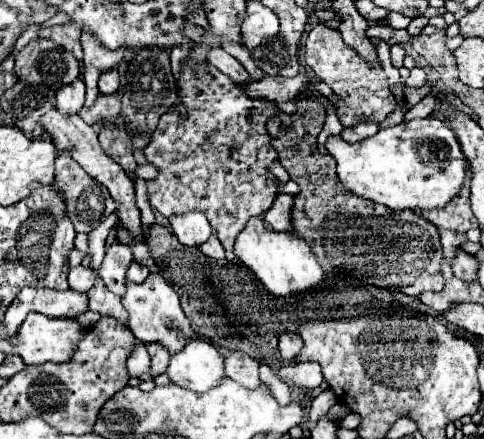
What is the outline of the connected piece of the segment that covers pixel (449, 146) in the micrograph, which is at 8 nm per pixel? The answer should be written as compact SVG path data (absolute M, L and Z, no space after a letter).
M437 117L385 127L357 143L347 143L341 135L335 135L327 139L325 147L337 161L339 181L349 191L395 211L445 207L465 179L467 159L455 133Z

